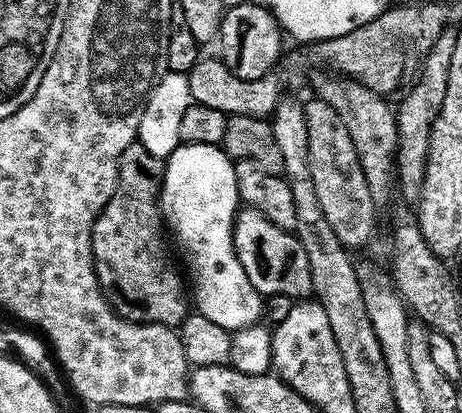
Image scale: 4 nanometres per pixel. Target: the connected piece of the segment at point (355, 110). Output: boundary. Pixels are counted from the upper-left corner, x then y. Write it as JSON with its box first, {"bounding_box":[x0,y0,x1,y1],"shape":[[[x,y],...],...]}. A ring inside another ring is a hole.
{"bounding_box":[312,72,396,200],"shape":[[[316,72],[312,78],[315,97],[326,100],[330,108],[342,116],[342,124],[346,124],[350,132],[350,140],[354,140],[354,148],[358,148],[358,160],[362,170],[366,172],[366,184],[370,184],[373,198],[383,200],[388,189],[394,186],[396,169],[396,115],[389,99],[380,97],[370,88],[352,78],[345,78],[335,72]]]}

